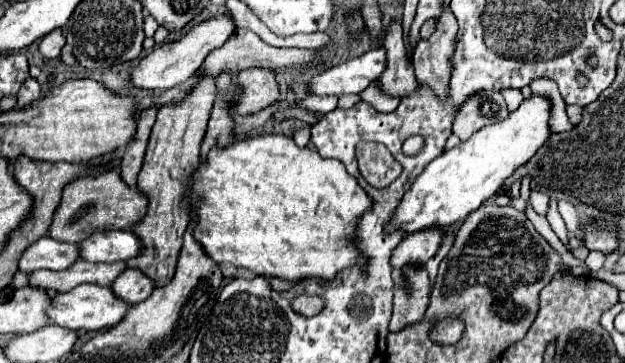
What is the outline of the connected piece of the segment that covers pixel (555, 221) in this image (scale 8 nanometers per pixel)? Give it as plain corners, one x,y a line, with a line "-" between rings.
550,200
546,218
551,226
551,228
555,232
555,234
558,236
558,238
561,240
561,242
567,247
567,249
572,254
574,254
574,252
576,252
576,250
582,250
582,249
573,249
569,245
568,231
567,231
566,225
565,225
562,217
560,216
560,214
558,212
556,200

